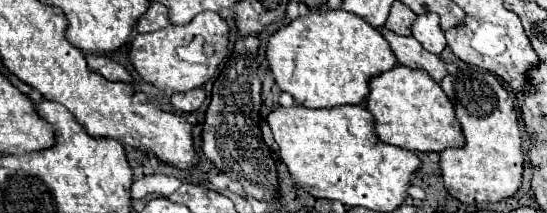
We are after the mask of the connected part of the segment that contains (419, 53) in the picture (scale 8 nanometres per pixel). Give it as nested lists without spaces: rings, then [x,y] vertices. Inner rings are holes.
[[[381,26],[377,30],[389,42],[389,46],[391,46],[391,50],[393,50],[399,64],[409,66],[409,68],[425,70],[425,72],[429,72],[429,76],[435,82],[441,82],[441,78],[447,74],[445,64],[439,60],[439,56],[427,52],[413,36],[399,36],[399,34],[387,30],[385,26]]]

